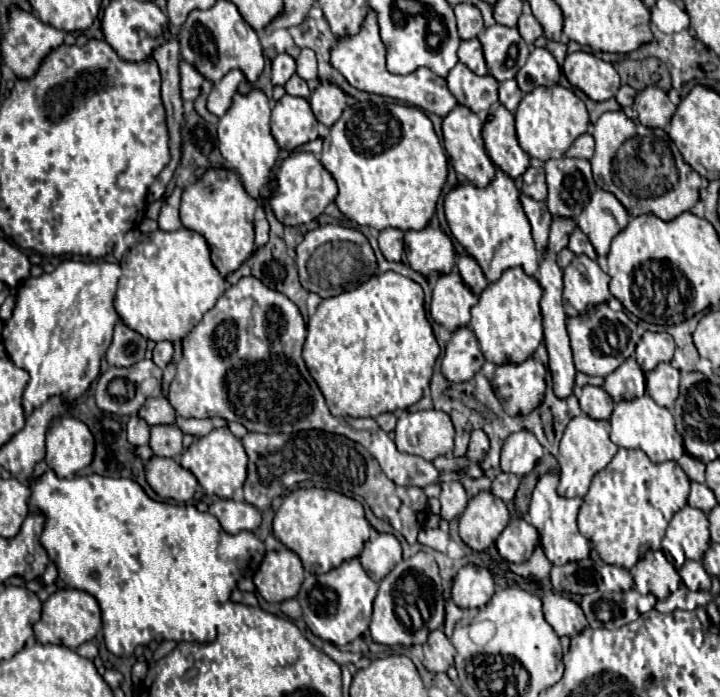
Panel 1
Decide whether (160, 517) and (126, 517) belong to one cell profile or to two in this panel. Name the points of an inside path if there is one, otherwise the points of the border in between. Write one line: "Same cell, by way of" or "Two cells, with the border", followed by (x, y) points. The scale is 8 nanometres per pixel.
Same cell, by way of (143, 516)

